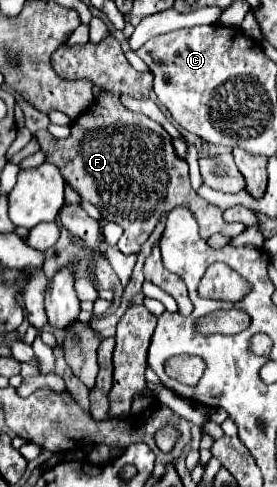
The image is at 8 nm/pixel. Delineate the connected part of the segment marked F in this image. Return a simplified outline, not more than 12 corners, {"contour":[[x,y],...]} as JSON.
{"contour":[[101,96],[45,162],[137,254],[161,214],[189,206],[203,238],[239,236],[193,192],[171,136]]}

